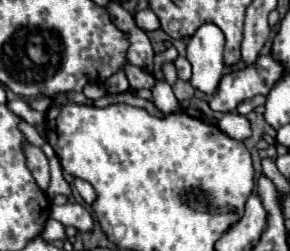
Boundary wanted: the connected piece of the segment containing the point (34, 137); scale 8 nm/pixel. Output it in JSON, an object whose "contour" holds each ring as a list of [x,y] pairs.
{"contour":[[[21,120],[19,122],[19,128],[23,128],[23,136],[27,138],[27,142],[31,142],[31,144],[35,144],[35,146],[43,146],[43,138],[41,138],[41,134],[35,130],[35,126],[31,126],[29,122],[25,122],[25,120]]]}

